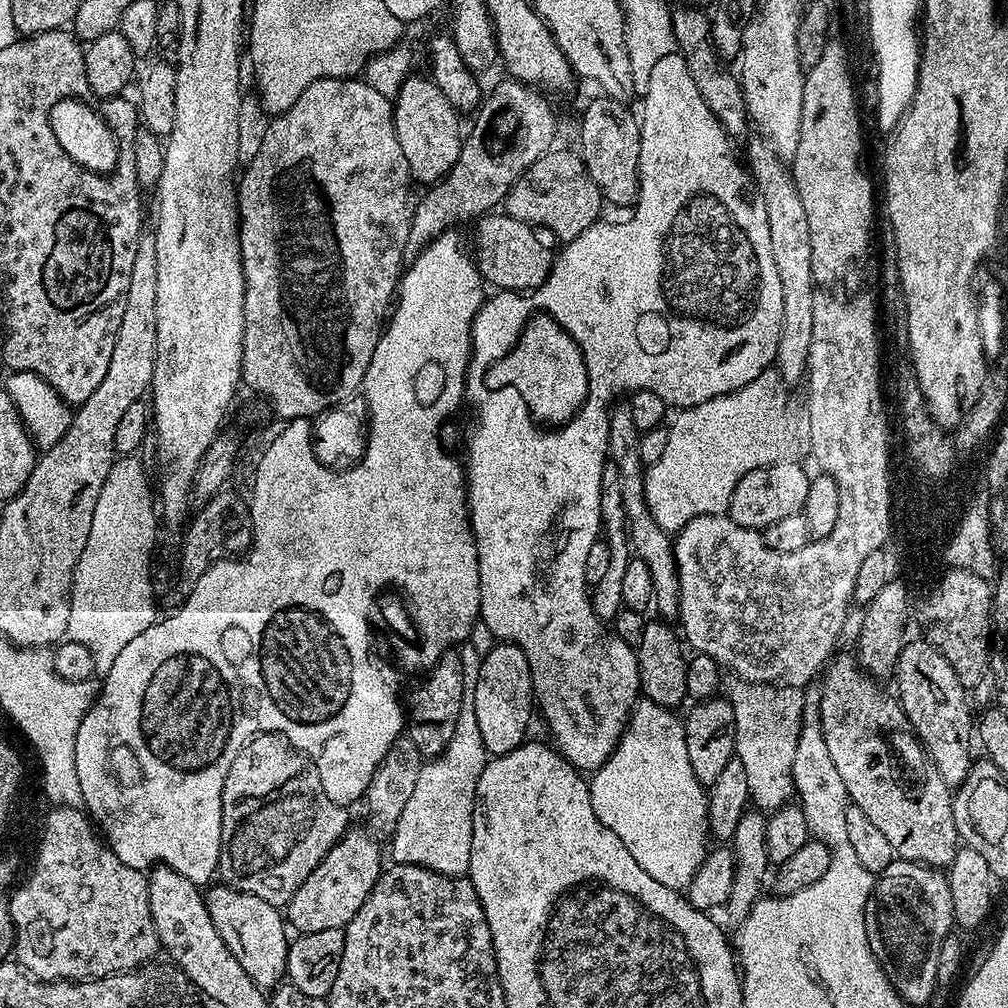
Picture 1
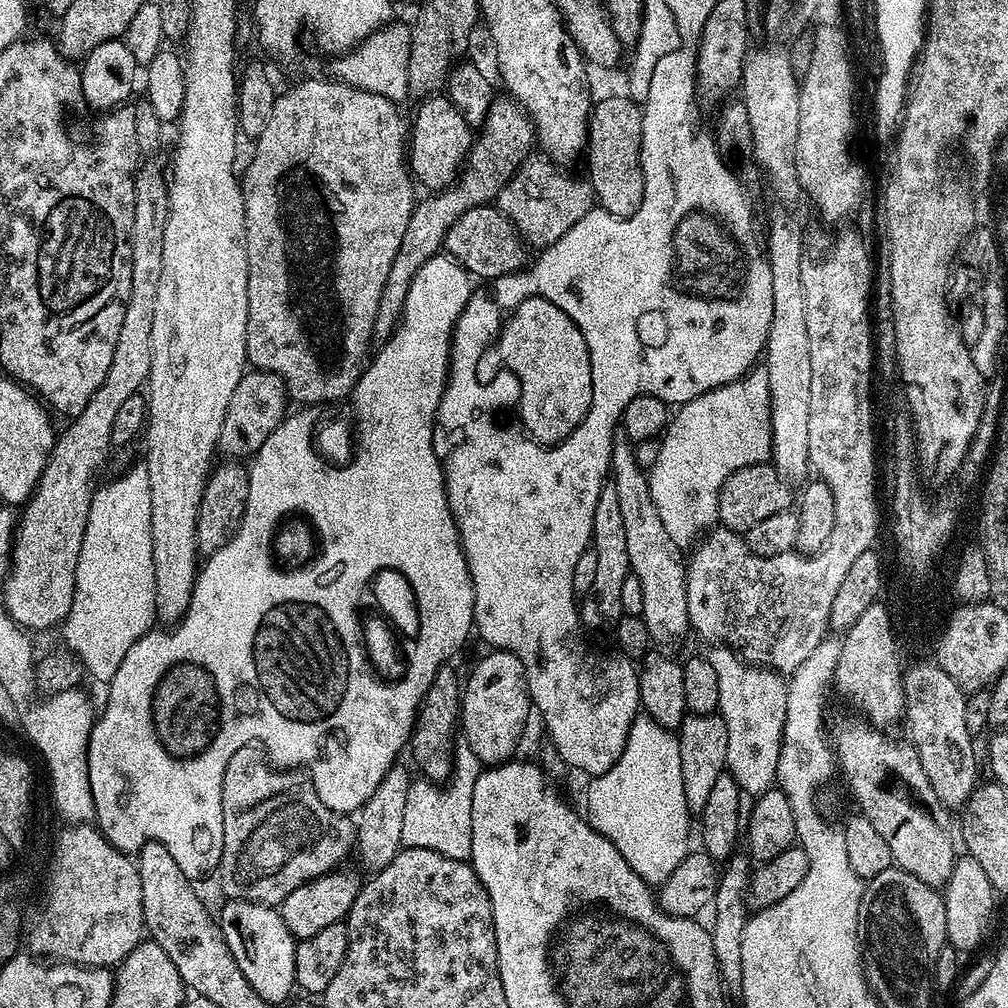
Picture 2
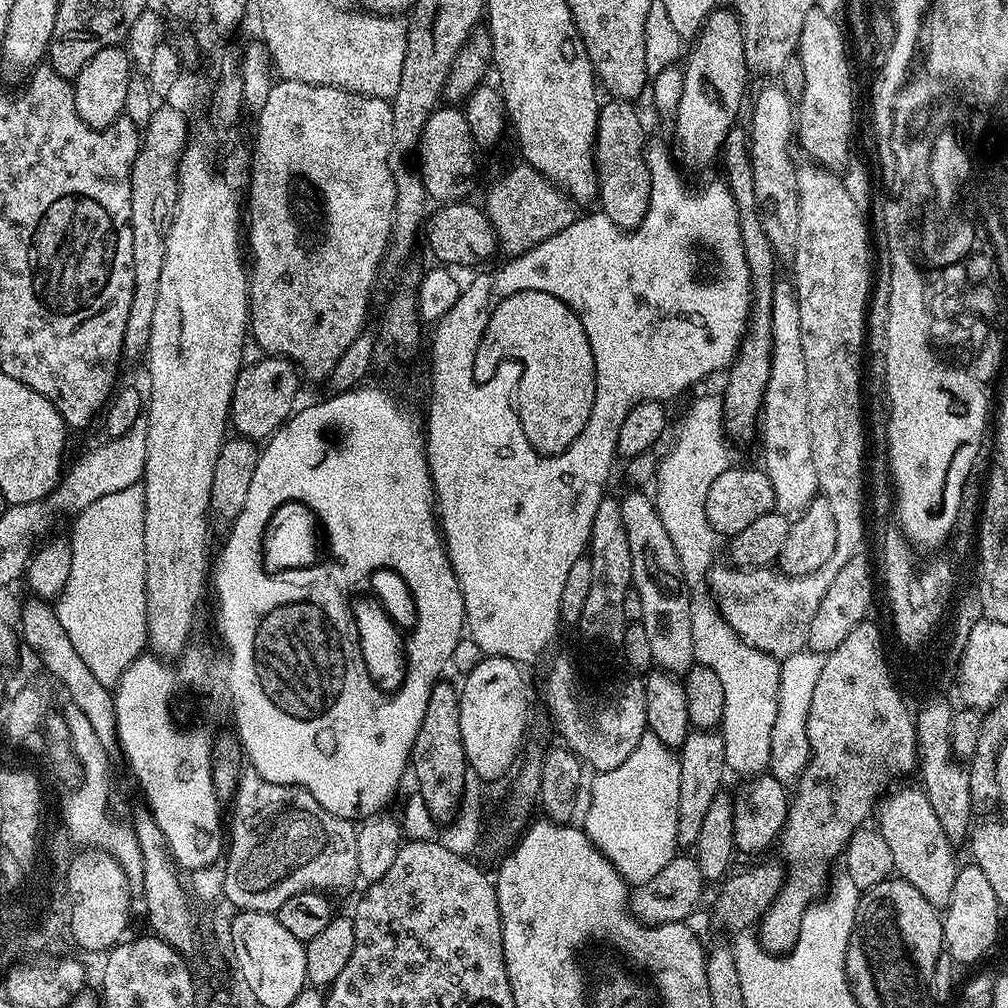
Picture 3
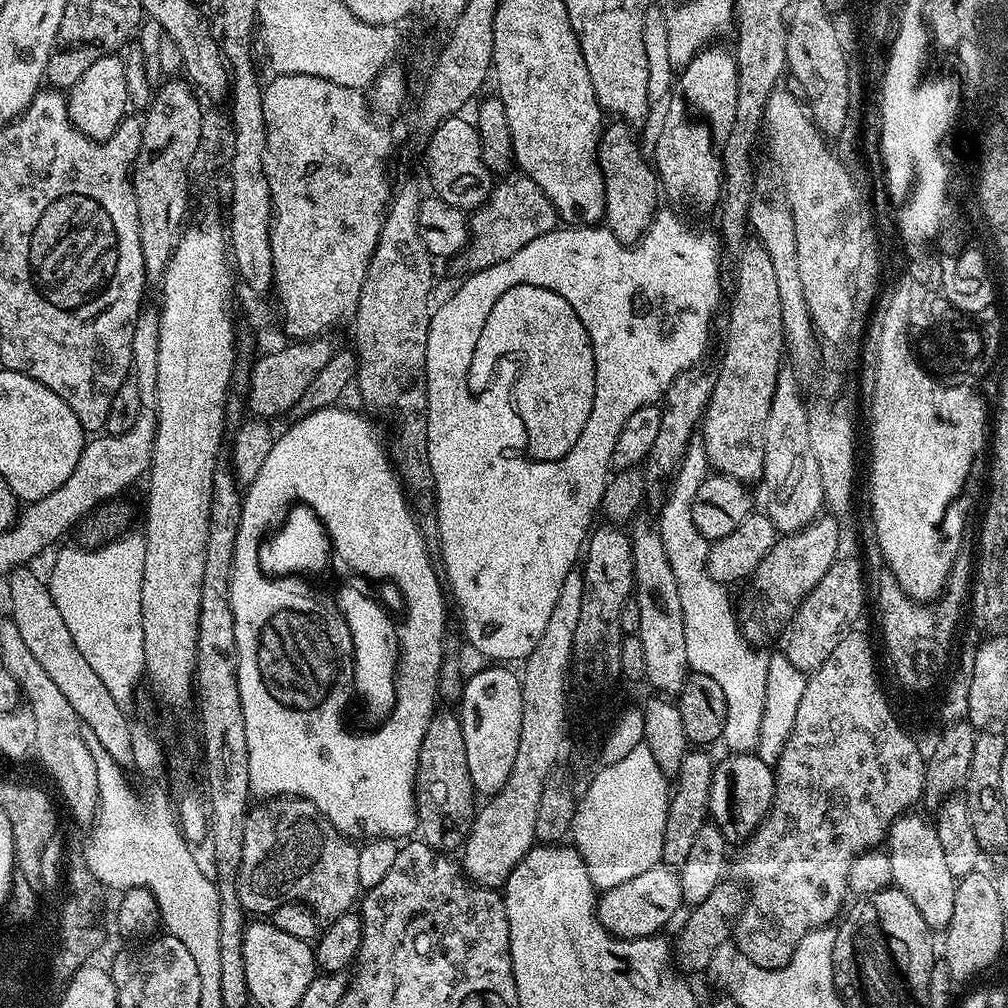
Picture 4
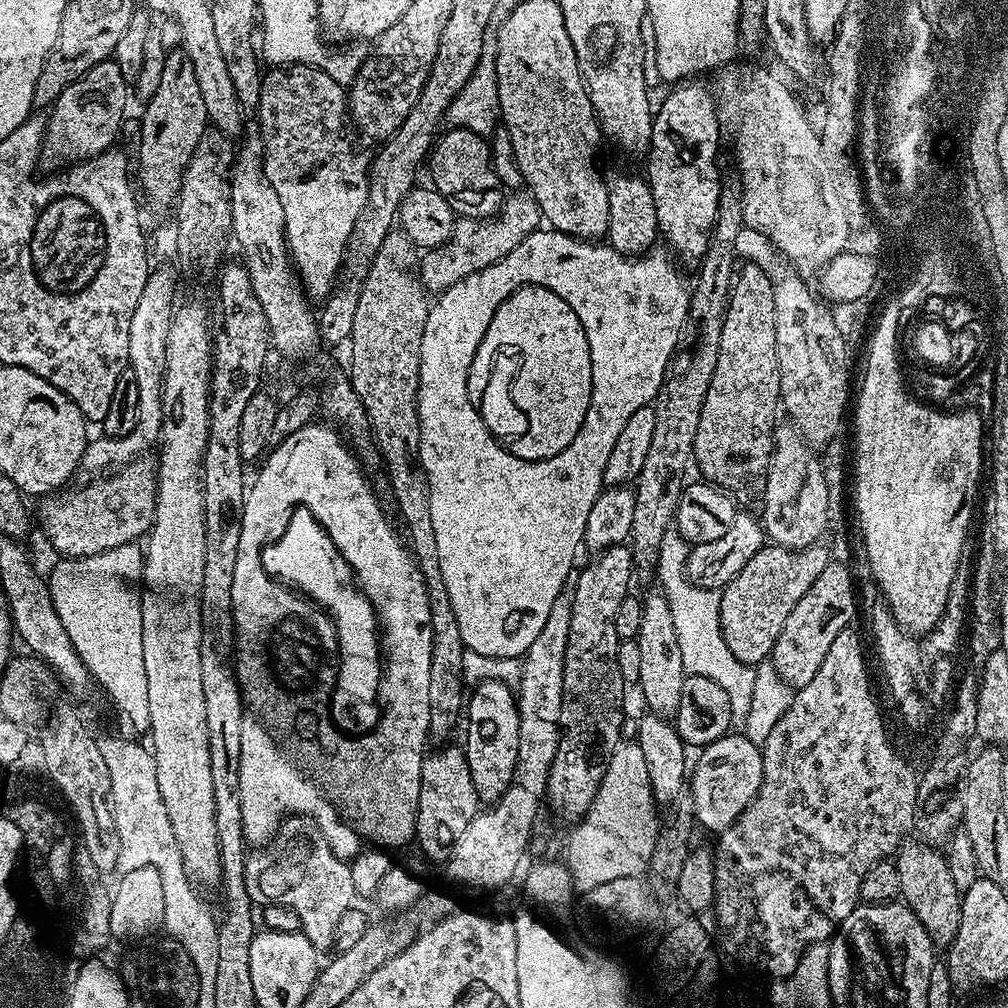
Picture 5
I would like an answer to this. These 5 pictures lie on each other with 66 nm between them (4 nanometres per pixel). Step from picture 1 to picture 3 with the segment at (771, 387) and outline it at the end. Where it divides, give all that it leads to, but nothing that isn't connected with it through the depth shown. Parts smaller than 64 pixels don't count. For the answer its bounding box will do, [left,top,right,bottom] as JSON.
[654,395,733,586]

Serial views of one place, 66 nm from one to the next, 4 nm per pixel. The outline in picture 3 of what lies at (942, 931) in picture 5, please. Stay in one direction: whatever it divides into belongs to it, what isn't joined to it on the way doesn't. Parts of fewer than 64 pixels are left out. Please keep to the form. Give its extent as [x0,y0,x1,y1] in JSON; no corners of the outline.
[878,788,958,910]

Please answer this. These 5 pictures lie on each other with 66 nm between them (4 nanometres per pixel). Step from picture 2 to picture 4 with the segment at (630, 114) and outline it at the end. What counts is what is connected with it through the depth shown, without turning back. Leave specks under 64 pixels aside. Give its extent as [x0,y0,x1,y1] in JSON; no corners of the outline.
[596,122,662,245]

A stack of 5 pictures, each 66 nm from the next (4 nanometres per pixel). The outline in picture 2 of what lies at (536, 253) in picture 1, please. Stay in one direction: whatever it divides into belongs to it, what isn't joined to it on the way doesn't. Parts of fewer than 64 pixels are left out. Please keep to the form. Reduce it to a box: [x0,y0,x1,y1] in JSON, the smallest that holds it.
[442,203,530,282]

